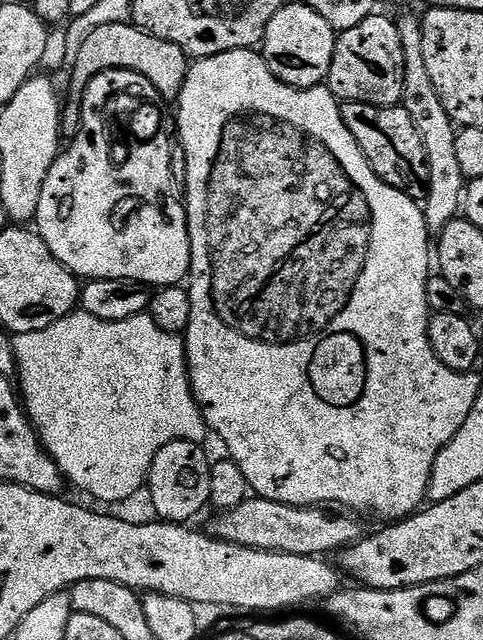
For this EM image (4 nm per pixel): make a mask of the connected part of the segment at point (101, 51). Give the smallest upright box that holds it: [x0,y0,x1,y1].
[59,23,192,142]

